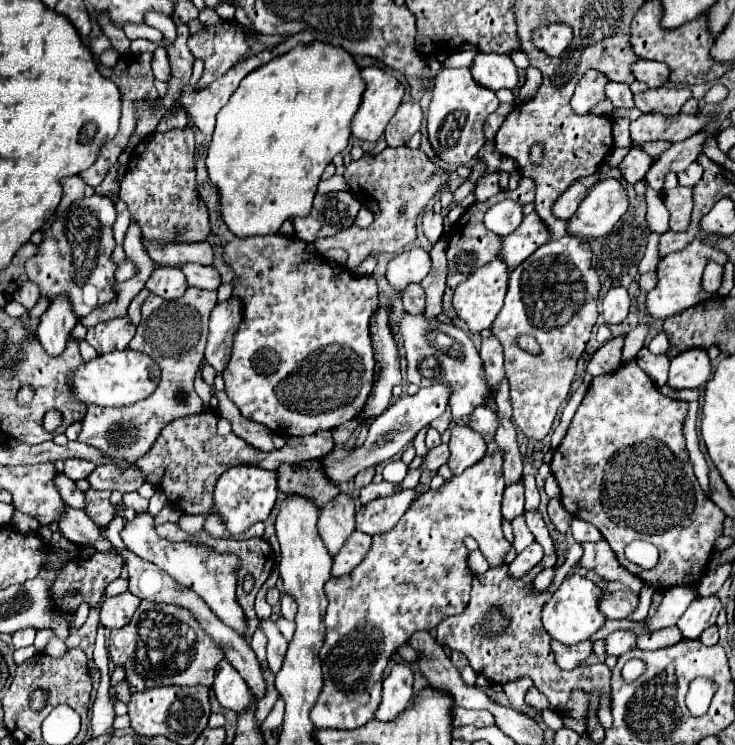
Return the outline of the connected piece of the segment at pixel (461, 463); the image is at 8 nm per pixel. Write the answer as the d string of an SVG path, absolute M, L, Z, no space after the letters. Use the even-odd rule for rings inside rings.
M455 427L451 433L451 441L449 441L449 469L453 473L463 473L465 469L469 469L471 465L475 465L477 461L483 459L485 455L485 441L483 437L477 437L477 433L469 427Z

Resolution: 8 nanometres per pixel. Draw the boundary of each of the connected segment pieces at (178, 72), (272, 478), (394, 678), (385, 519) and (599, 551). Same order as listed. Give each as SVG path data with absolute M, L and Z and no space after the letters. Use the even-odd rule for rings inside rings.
M173 17L173 21L177 25L177 39L167 49L169 63L171 63L171 79L167 83L167 87L169 87L167 95L161 99L163 107L171 107L171 103L177 101L177 97L181 95L181 89L189 83L193 63L195 63L195 57L193 57L193 53L189 53L189 47L187 47L187 39L189 39L187 25L183 25L181 19L177 19L177 17Z
M235 465L227 469L213 491L213 513L221 517L223 525L233 537L239 537L257 521L267 521L277 501L277 471L267 471L257 465Z
M395 663L391 673L383 679L383 699L375 713L381 721L395 719L401 709L405 709L413 697L415 673L407 663Z
M419 485L417 489L399 491L391 497L383 497L383 499L371 501L369 505L363 505L357 515L357 529L367 535L387 533L389 529L393 529L393 525L397 525L397 521L407 511L411 501L417 495L425 493L427 489L429 489L427 485Z
M603 539L601 543L583 543L583 559L581 559L581 567L585 569L593 569L597 575L601 575L607 581L617 581L621 585L625 585L627 589L631 589L633 593L639 593L643 587L643 579L629 573L615 557L613 549L609 547L609 543Z

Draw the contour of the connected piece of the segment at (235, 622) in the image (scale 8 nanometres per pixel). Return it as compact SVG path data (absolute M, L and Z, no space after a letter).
M141 513L131 523L127 523L125 529L121 531L121 537L123 537L123 543L129 547L129 551L133 551L135 555L139 555L145 561L159 565L159 569L167 571L183 587L193 589L209 605L209 609L213 609L213 613L221 621L225 621L225 625L229 625L233 631L237 631L241 637L245 637L247 617L235 595L237 559L233 555L217 555L213 551L207 551L205 547L195 547L191 543L171 543L155 533L153 515L149 515L149 513Z

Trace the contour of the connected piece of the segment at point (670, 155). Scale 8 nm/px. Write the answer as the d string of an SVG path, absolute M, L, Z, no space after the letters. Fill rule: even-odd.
M709 129L709 131L703 131L703 133L695 133L693 137L689 137L685 141L673 143L651 165L651 169L649 169L649 185L655 191L661 191L665 175L671 173L671 171L675 171L675 173L685 171L697 159L697 155L701 155L701 145L703 145L705 137L707 135L717 135L717 133L719 133L719 129Z

